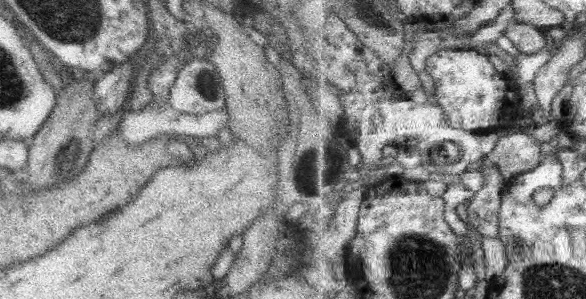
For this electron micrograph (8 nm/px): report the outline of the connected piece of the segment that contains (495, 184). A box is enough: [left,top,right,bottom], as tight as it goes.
[467,160,509,237]

